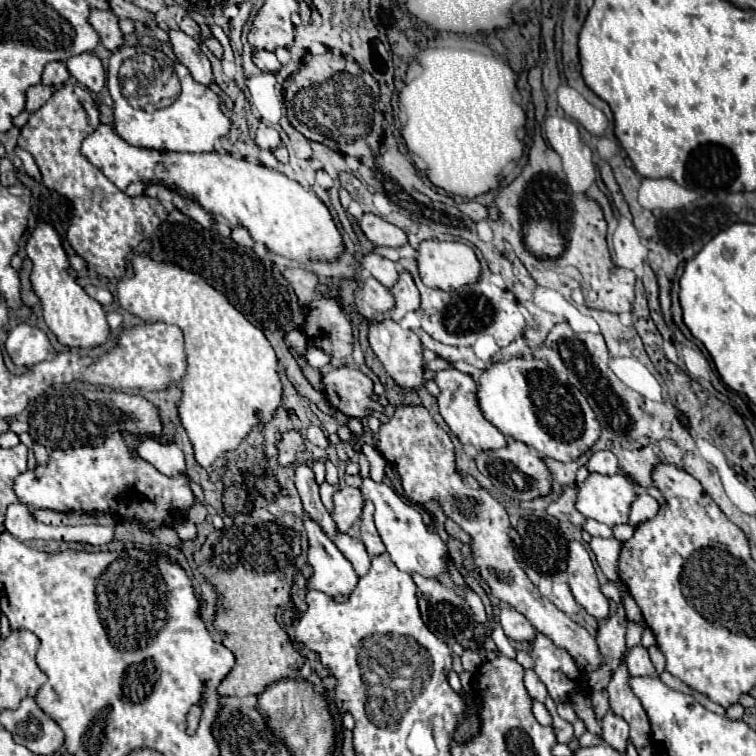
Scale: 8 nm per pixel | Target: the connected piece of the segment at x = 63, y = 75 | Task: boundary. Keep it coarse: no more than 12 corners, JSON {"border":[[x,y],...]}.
{"border":[[48,63],[42,85],[60,87],[70,79],[66,65]]}

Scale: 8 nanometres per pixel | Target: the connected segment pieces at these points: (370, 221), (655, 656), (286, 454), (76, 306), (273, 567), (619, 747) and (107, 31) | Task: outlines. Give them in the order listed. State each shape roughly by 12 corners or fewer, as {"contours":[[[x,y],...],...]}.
{"contours":[[[374,213],[362,215],[360,229],[376,247],[400,247],[402,229]],[[656,645],[648,647],[656,673],[664,671],[664,655]],[[296,431],[284,433],[278,441],[278,461],[294,463],[304,449],[304,439]],[[50,223],[26,243],[32,289],[64,347],[110,337],[102,305],[68,273]],[[232,525],[192,555],[236,657],[220,695],[260,695],[304,663],[276,623],[298,533]],[[612,711],[600,721],[602,739],[626,755],[628,723]],[[92,9],[90,25],[100,43],[116,51],[124,37],[112,11]]]}

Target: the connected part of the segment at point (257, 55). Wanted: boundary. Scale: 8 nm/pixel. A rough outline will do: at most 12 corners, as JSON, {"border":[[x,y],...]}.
{"border":[[254,51],[254,63],[258,69],[270,73],[278,71],[281,64],[272,51]]}

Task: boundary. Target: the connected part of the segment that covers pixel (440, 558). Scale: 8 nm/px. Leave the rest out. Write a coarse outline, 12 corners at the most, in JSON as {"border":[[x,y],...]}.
{"border":[[388,485],[362,495],[394,565],[438,577],[446,545]]}

